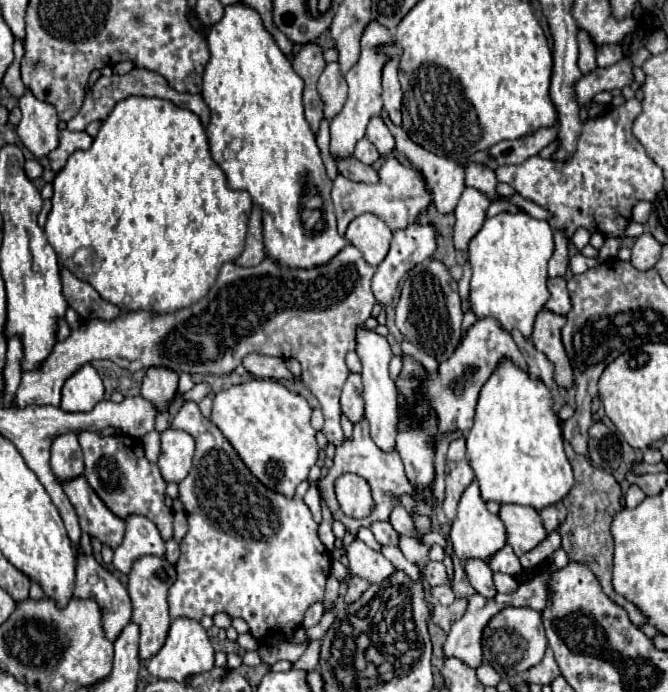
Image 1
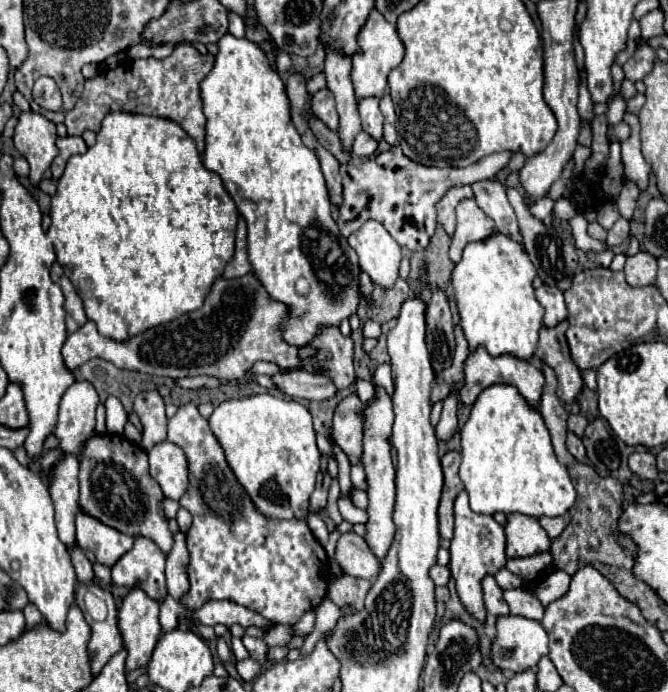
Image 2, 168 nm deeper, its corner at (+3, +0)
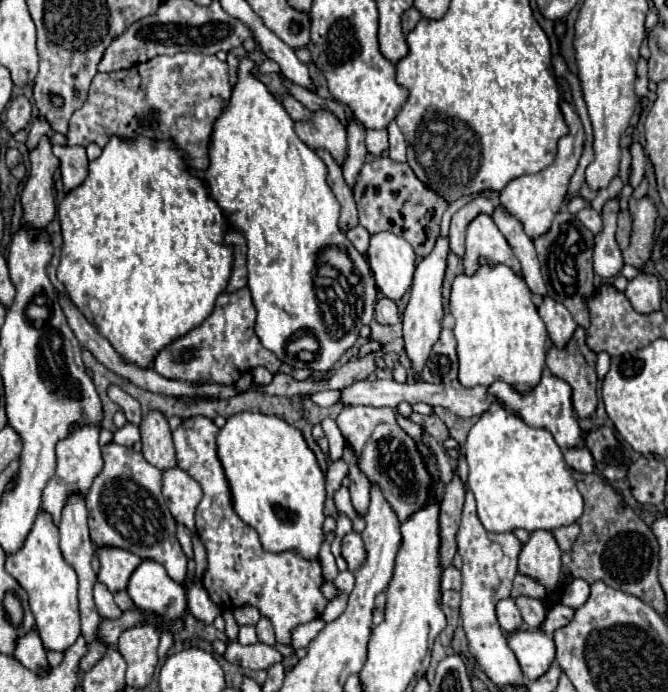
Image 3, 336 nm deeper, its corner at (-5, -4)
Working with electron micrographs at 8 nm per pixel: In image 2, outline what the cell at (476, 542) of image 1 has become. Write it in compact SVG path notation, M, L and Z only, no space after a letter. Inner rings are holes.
M463 490L455 500L455 536L451 540L451 562L449 570L455 578L459 598L463 606L477 618L485 620L481 578L487 574L495 574L501 564L505 564L505 532L503 526L493 520L493 516L477 514L469 508L469 494Z

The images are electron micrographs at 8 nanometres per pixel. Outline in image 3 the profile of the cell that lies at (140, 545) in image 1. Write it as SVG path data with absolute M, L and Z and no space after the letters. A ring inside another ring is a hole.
M143 560L133 572L127 592L137 608L155 612L159 616L177 618L185 612L185 592L175 580L169 580L161 564Z

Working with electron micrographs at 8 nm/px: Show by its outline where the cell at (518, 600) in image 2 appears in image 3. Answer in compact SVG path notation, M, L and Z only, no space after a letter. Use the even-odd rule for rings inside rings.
M557 604L553 606L549 612L547 612L547 618L545 618L545 624L541 626L541 630L551 636L555 630L567 626L575 616L575 610L569 608L569 606L563 606L563 604Z

